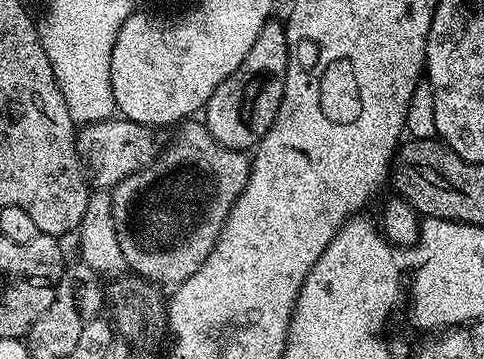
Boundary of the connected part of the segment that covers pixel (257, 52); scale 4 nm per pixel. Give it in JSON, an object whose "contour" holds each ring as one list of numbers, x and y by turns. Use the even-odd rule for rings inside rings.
{"contour":[[272,19,261,27,249,55,241,59,241,67,213,91,205,106,205,124,217,143,230,149,251,151,273,127,287,78,287,27,282,20]]}

